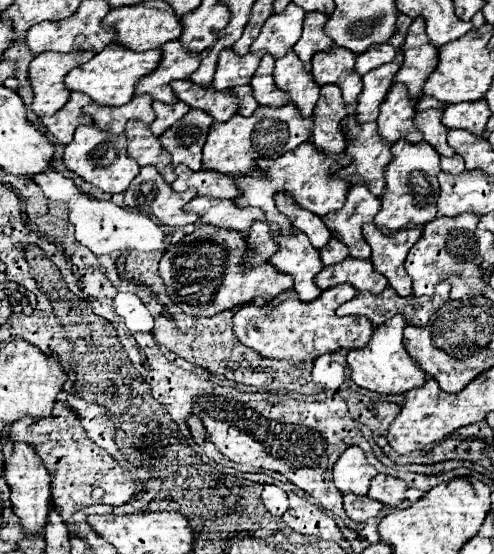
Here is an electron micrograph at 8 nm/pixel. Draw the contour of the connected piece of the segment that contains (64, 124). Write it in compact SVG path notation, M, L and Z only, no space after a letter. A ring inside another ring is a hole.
M72 92L70 100L66 102L64 108L60 108L56 114L52 116L42 116L40 118L40 124L46 126L46 130L60 142L60 144L70 144L72 142L72 136L74 136L74 130L80 126L80 124L90 124L92 118L88 114L82 112L82 108L86 104L90 104L92 100L82 94L82 92Z

